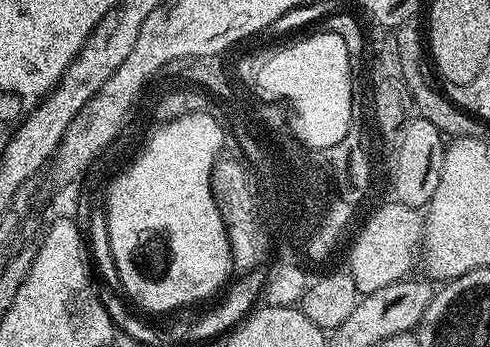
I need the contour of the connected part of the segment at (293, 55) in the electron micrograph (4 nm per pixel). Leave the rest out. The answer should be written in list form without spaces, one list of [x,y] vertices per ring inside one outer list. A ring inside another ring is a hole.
[[[319,31],[312,37],[303,37],[300,41],[292,40],[285,53],[268,57],[264,65],[254,70],[253,80],[261,91],[265,91],[267,97],[285,99],[290,109],[290,116],[293,118],[293,133],[295,131],[309,148],[324,151],[341,143],[349,131],[353,107],[352,70],[353,60],[341,35]]]

